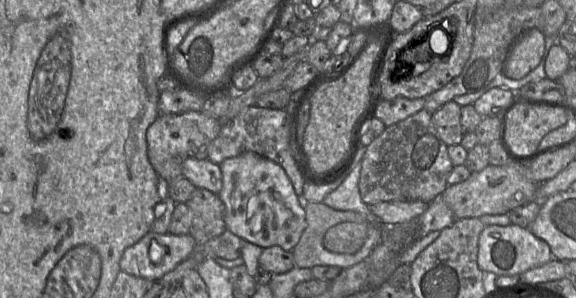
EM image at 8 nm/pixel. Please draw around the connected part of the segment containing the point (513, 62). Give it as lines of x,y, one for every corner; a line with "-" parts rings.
537,28
518,37
509,50
502,73
511,79
521,79
533,71
544,55
545,37

